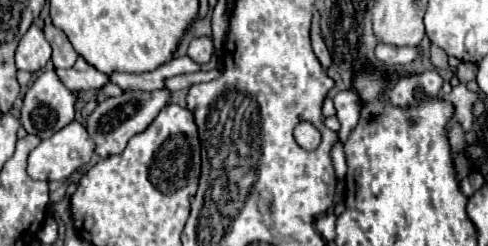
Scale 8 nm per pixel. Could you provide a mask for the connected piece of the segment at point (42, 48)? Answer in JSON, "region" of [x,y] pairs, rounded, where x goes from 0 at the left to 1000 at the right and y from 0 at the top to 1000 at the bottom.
{"region":[[[66,98],[33,195],[33,268],[41,285],[78,293],[102,244],[102,211],[107,195],[90,130],[74,98]]]}

